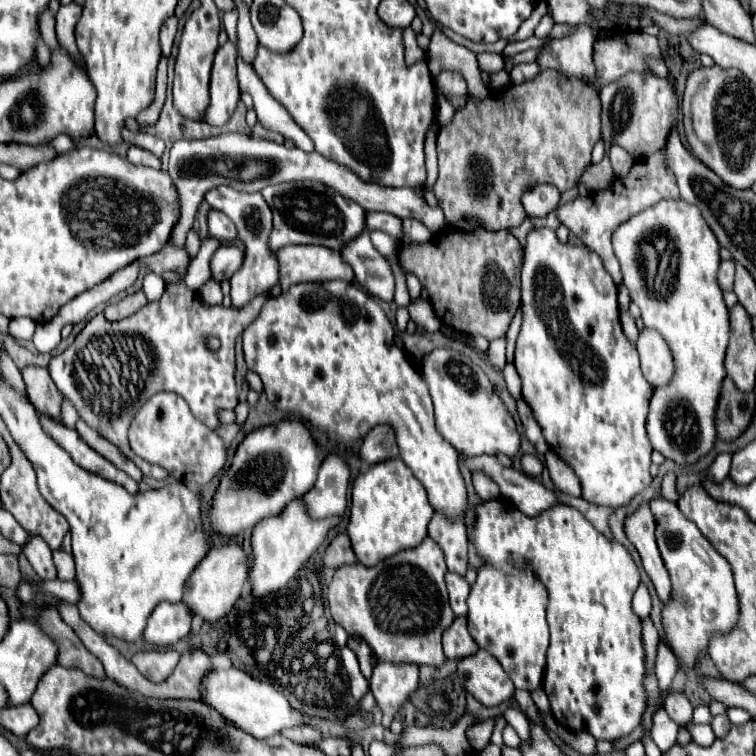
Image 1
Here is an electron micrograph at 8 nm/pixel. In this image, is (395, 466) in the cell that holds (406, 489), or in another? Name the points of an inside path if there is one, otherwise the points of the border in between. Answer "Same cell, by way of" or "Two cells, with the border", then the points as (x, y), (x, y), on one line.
Same cell, by way of (403, 476)

